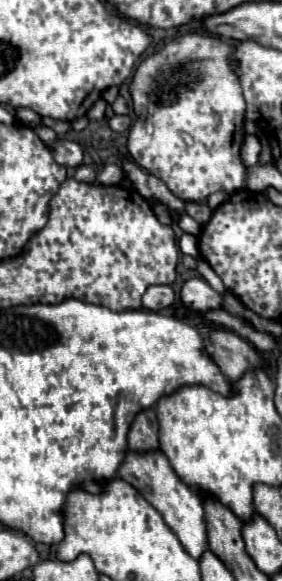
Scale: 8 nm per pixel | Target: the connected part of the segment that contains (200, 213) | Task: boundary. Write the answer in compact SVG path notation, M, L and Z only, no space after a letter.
M184 203L182 211L196 219L200 225L204 225L212 217L212 209L208 207L208 203Z

